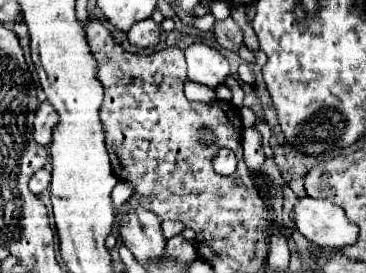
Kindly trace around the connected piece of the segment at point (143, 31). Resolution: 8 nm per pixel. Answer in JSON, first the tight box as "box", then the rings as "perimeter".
{"box":[128,18,162,48],"perimeter":[[[148,18],[148,20],[134,24],[134,30],[130,30],[128,40],[136,48],[152,48],[160,42],[160,34],[162,34],[160,24],[156,24],[154,20]]]}

